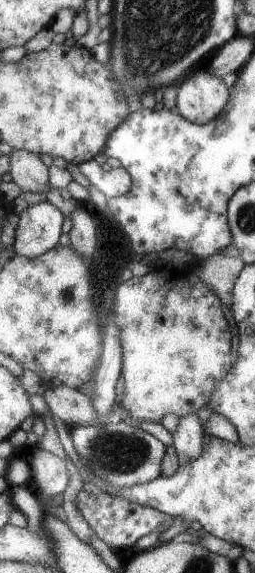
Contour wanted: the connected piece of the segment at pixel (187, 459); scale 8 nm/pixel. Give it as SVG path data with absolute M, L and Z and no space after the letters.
M196 414L184 416L173 433L173 445L179 465L189 464L203 451L205 443L202 422Z

